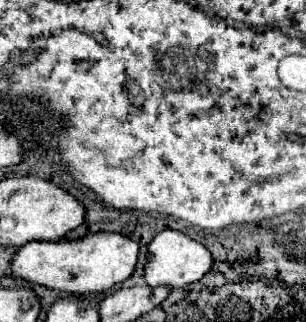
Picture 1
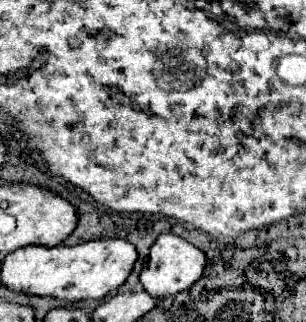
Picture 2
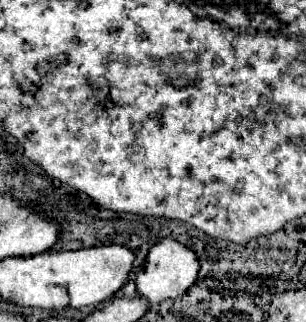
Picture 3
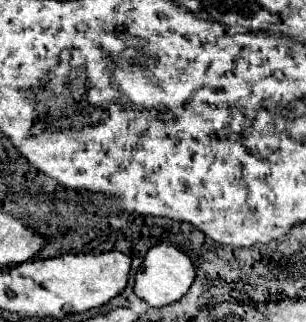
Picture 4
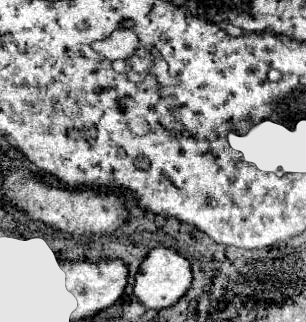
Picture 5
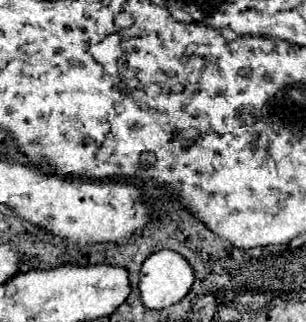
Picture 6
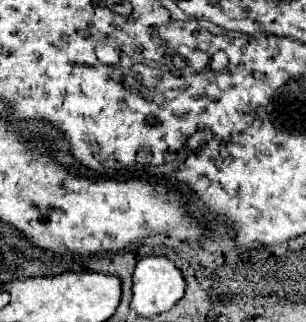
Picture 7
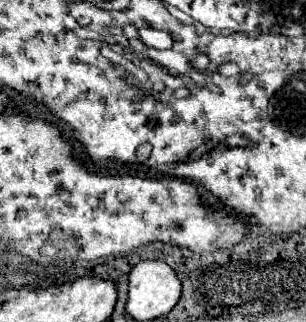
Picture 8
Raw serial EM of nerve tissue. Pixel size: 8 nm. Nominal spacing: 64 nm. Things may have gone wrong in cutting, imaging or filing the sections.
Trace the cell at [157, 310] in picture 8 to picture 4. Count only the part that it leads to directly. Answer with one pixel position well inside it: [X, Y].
[168, 273]

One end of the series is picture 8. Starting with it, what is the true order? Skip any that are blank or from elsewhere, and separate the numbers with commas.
8, 7, 6, 5, 4, 3, 2, 1

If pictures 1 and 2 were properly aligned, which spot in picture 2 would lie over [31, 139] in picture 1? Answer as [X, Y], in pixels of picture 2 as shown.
[31, 139]

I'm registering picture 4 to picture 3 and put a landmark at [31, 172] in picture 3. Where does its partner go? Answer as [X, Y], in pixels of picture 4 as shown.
[31, 172]

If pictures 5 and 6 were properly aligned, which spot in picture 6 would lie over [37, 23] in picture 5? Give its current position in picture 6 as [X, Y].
[33, 25]

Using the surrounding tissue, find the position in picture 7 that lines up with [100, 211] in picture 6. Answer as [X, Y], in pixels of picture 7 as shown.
[96, 213]

